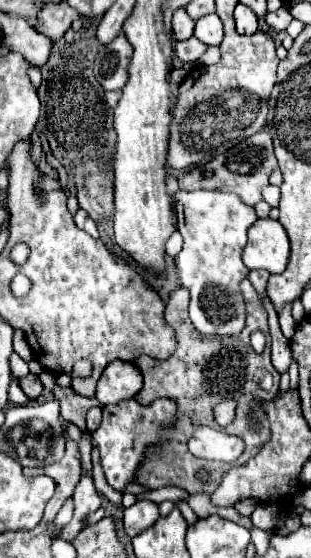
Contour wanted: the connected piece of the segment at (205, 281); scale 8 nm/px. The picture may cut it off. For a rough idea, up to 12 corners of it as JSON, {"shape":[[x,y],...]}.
{"shape":[[180,190],[178,278],[206,336],[244,328],[242,250],[234,194]]}

